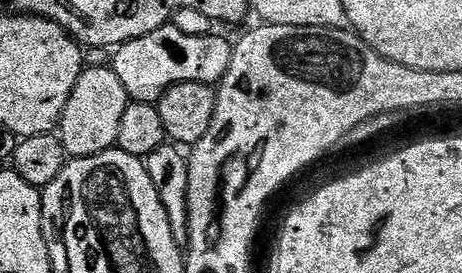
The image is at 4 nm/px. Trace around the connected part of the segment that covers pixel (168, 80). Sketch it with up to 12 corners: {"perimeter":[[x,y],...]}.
{"perimeter":[[172,24],[113,51],[131,102],[176,84],[214,86],[234,51]]}

